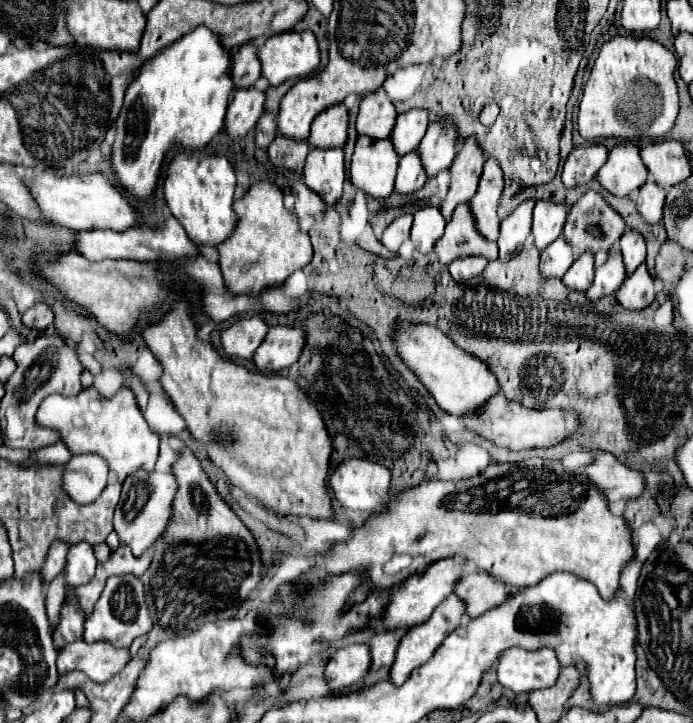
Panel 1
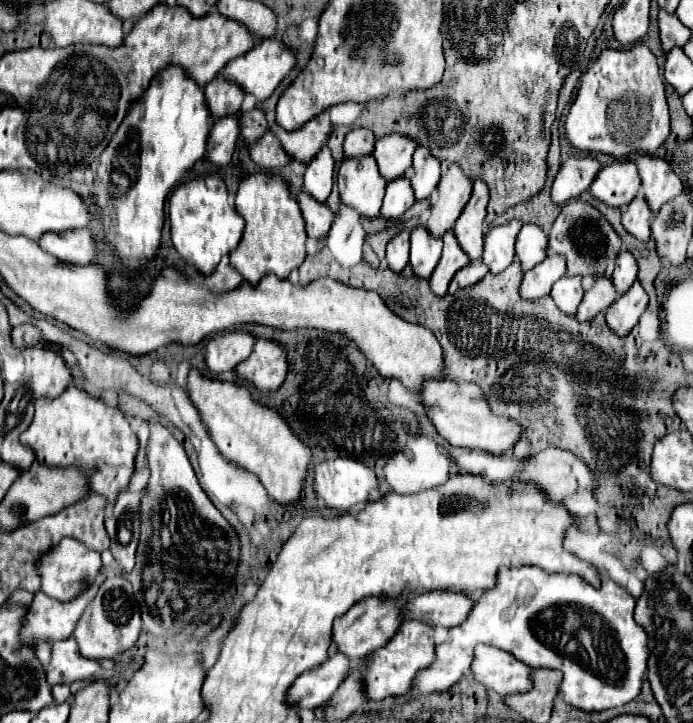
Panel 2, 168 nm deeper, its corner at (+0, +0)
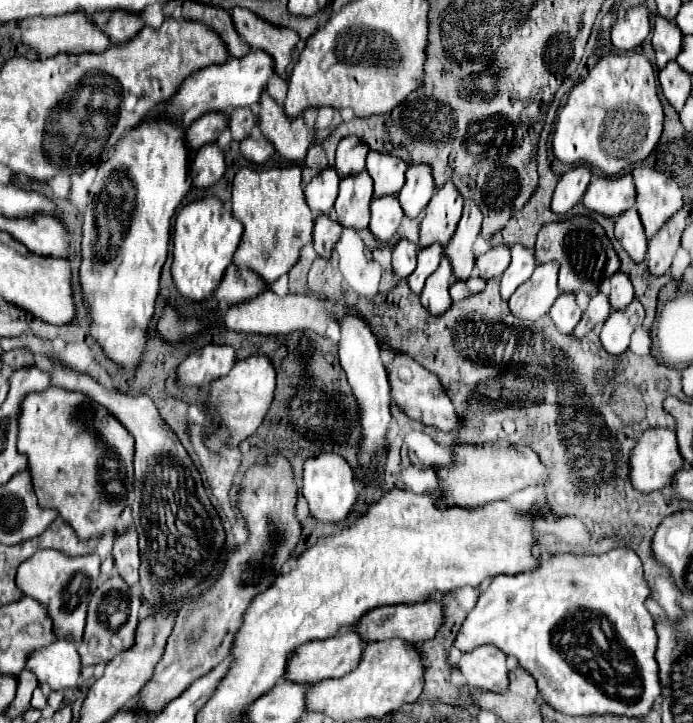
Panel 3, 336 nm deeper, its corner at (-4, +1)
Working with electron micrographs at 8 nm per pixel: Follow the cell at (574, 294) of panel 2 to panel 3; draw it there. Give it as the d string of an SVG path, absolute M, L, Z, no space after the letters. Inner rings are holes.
M559 293L559 297L555 299L555 303L553 303L551 311L549 311L555 327L561 333L573 333L575 325L581 319L581 313L583 311L577 307L575 295L563 295L563 293Z

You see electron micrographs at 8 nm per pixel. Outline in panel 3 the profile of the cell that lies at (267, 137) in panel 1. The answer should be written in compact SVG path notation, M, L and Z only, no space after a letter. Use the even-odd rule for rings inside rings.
M241 107L229 113L229 129L235 141L243 141L257 127L257 115L249 107Z

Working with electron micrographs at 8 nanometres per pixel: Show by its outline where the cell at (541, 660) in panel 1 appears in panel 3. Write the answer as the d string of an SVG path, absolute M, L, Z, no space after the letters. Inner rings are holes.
M481 645L471 653L463 653L459 669L469 685L481 687L485 691L503 693L509 687L507 655L493 645Z

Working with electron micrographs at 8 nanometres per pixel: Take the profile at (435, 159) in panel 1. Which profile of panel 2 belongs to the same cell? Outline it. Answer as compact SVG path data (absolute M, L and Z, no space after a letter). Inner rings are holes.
M417 148L413 154L413 164L409 174L409 182L417 202L433 194L433 190L439 184L439 176L441 176L441 164L435 158L431 158L427 148Z

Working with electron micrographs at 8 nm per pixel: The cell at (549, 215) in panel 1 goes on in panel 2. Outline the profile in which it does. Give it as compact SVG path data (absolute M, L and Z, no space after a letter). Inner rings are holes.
M525 224L517 234L515 254L519 258L521 270L531 270L547 256L547 234L541 228L535 228L535 224Z

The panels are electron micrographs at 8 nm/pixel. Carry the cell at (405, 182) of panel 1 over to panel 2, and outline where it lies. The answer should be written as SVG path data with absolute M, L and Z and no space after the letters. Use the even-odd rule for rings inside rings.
M407 178L393 180L391 184L387 184L379 216L391 222L399 220L405 214L405 210L413 206L413 202L415 198L411 196L411 184L407 184Z

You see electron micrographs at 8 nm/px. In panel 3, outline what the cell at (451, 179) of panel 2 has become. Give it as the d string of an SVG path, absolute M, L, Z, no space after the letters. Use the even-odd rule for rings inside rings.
M447 181L441 189L437 189L421 221L419 247L429 247L433 243L439 243L445 247L449 243L461 219L463 201L465 199L461 191L451 181Z

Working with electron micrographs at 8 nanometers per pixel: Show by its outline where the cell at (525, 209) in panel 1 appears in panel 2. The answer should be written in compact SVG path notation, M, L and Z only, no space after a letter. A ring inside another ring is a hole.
M503 224L489 230L483 246L483 262L489 266L491 274L503 272L515 260L515 236L519 234L519 224Z

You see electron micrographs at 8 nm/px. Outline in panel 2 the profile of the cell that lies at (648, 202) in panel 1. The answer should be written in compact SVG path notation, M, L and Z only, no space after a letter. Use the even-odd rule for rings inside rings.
M641 196L633 198L633 202L623 210L621 224L633 238L641 242L647 242L651 238L651 210L647 208L647 204L643 204Z

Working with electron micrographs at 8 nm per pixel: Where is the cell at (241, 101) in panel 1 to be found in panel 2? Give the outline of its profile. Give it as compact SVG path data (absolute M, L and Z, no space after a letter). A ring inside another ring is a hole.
M227 116L227 120L217 120L211 128L207 140L205 158L215 166L227 166L231 162L235 142L239 138L239 116Z

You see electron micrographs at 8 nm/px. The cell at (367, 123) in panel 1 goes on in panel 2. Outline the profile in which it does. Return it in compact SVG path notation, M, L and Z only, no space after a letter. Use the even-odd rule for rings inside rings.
M355 128L345 136L343 142L343 158L361 158L371 154L371 148L375 146L375 136L367 132L367 128Z

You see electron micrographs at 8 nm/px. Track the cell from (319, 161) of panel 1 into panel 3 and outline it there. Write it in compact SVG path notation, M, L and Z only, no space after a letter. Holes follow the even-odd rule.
M333 167L323 169L311 179L311 183L305 187L305 199L315 215L329 213L329 209L337 199L337 187L339 187L339 175Z

